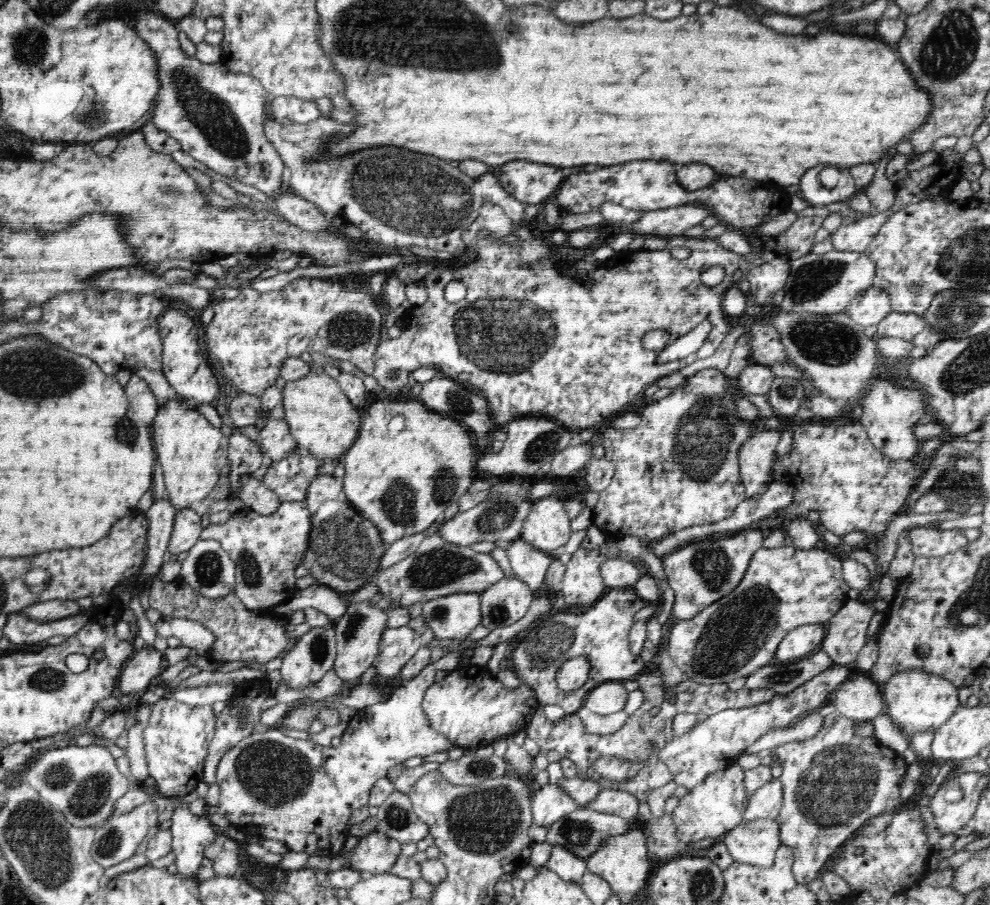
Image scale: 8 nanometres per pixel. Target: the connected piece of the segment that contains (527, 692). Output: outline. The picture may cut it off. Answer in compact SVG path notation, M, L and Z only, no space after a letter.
M467 665L458 669L451 669L440 681L430 685L424 694L422 708L430 721L432 728L443 734L453 746L463 749L492 745L497 739L509 739L524 731L536 715L535 707L528 705L530 698L536 699L534 687L522 681L517 688L507 688L497 677L490 675L486 666Z

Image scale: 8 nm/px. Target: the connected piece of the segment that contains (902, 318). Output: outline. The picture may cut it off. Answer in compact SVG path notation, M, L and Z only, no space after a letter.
M892 311L877 324L876 337L896 336L902 340L913 340L925 326L921 315L916 313L899 313Z

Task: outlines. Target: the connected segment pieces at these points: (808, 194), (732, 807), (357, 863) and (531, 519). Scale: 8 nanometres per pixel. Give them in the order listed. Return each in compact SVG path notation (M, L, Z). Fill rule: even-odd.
M816 166L808 170L799 180L800 196L812 206L825 206L832 202L840 202L852 198L859 190L855 187L853 176L850 175L850 182L836 186L836 188L824 188L820 182L820 170L824 166Z
M737 761L724 770L710 774L703 784L685 794L673 810L672 818L681 845L698 842L703 838L720 841L722 836L735 826L744 822L743 816L748 804L746 787L744 787L744 770Z
M376 830L359 839L357 846L349 853L348 866L362 872L363 875L388 873L401 855L400 846L401 842Z
M552 497L536 501L523 524L521 539L548 554L569 540L571 520L564 504Z

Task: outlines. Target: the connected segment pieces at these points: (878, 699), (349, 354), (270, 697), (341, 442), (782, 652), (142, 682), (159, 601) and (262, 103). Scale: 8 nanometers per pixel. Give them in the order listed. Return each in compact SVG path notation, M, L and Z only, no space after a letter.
M868 675L848 677L833 692L831 702L840 715L852 719L856 724L873 721L878 715L885 714L886 712L882 698L882 687Z
M302 277L292 280L279 290L257 293L254 288L240 290L232 300L213 301L213 319L206 325L207 352L214 356L223 367L227 380L241 392L261 395L268 387L274 386L280 378L282 362L290 356L300 358L304 352L320 352L330 361L350 360L364 374L373 374L373 354L377 344L385 338L382 314L378 311L375 297L355 289L348 290L333 278Z
M267 679L246 680L246 682L235 684L235 696L226 704L222 714L217 716L215 724L214 738L208 745L208 752L205 758L203 780L209 785L216 784L216 769L220 759L233 746L236 746L241 740L244 740L249 734L252 734L254 726L260 722L262 712L272 708L278 702L274 694L267 692Z
M310 371L306 376L298 380L287 381L283 388L283 405L285 421L288 423L291 433L294 435L298 447L305 448L318 460L333 460L337 462L342 455L351 448L360 430L360 414L354 409L350 399L343 393L337 379L326 373Z
M804 625L792 630L775 652L775 663L800 661L820 649L826 632L822 625Z
M143 647L136 650L127 660L117 680L116 694L119 696L132 696L142 691L166 668L162 652L155 648Z
M156 576L150 586L148 602L149 608L160 612L162 617L170 616L197 621L212 631L216 640L211 648L210 657L216 661L239 660L266 663L284 651L289 642L285 619L264 617L248 610L234 592L220 598L206 598L180 577L164 582Z
M134 12L134 28L155 53L159 67L160 89L156 94L157 101L154 101L150 122L162 132L168 133L181 146L184 152L194 157L196 161L202 162L224 176L234 176L238 168L248 168L245 181L260 192L273 200L273 205L284 219L308 232L319 230L334 230L330 221L330 216L324 214L315 204L304 200L294 194L285 185L286 168L284 161L280 159L280 154L274 146L267 140L264 132L264 114L266 112L267 94L261 87L259 81L251 75L234 73L226 69L226 64L220 59L212 64L200 63L196 57L186 57L181 49L178 39L179 31L176 29L175 20L162 17L156 12Z

